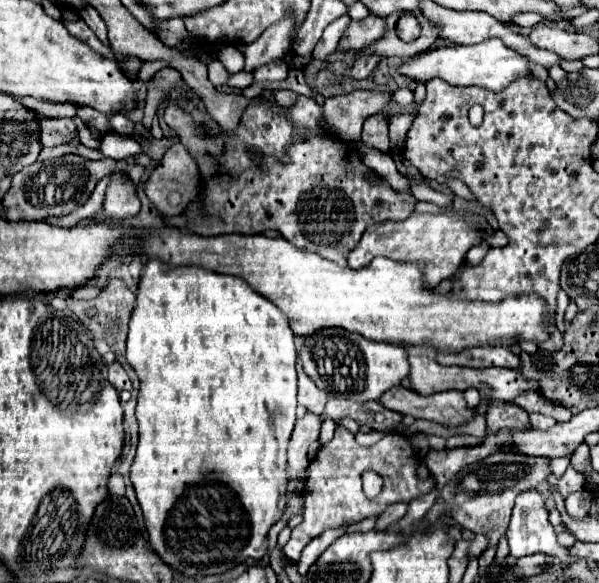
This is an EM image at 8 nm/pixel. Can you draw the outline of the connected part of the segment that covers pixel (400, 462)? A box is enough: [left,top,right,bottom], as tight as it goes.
[283,426,433,562]

